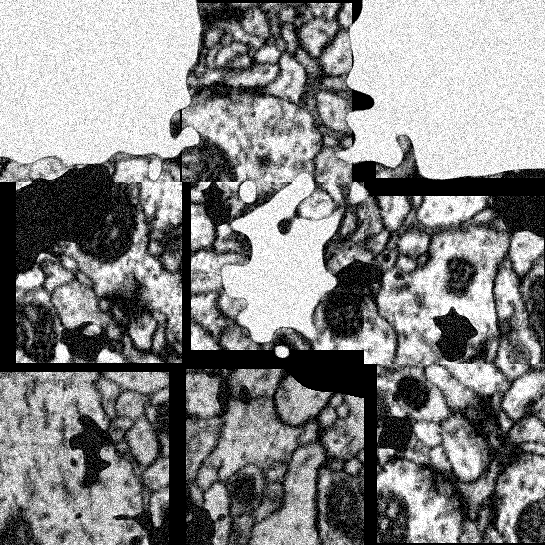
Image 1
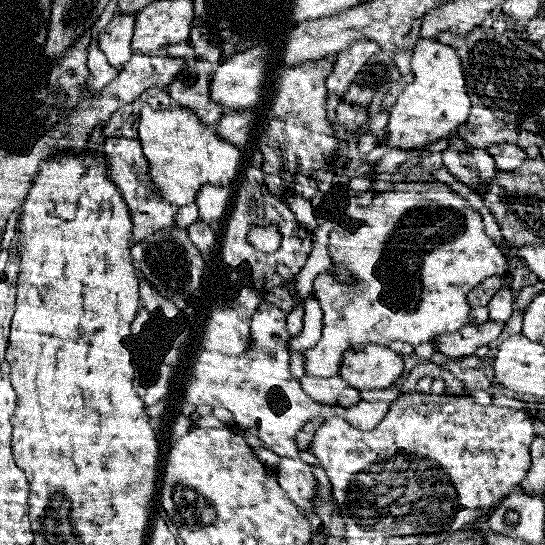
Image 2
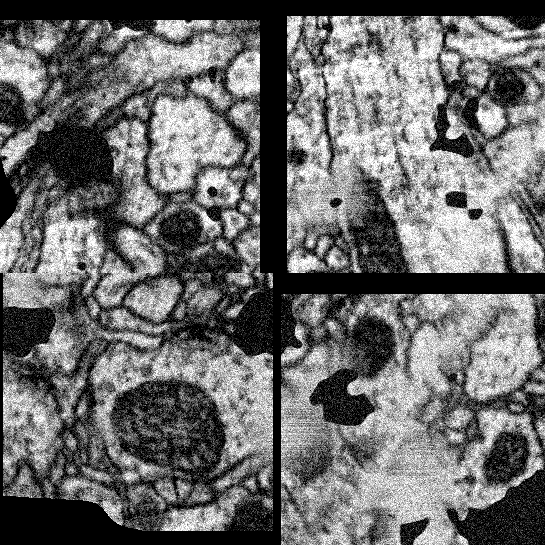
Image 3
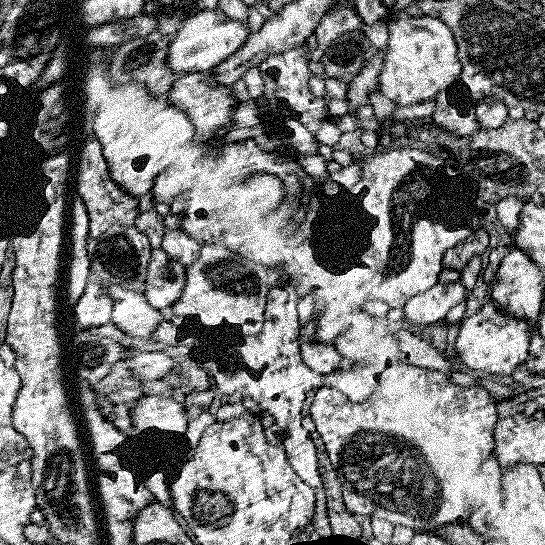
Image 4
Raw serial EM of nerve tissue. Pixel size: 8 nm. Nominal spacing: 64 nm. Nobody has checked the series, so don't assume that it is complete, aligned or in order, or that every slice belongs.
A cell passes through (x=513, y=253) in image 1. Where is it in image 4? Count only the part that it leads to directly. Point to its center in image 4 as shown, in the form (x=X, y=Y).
(x=492, y=113)

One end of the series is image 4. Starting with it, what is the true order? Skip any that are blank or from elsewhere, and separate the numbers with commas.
4, 2, 3, 1

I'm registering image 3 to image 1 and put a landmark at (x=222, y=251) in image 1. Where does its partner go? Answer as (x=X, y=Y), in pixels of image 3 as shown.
(x=219, y=32)

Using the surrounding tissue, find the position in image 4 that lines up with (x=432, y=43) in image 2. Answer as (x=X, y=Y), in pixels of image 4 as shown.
(x=415, y=13)

